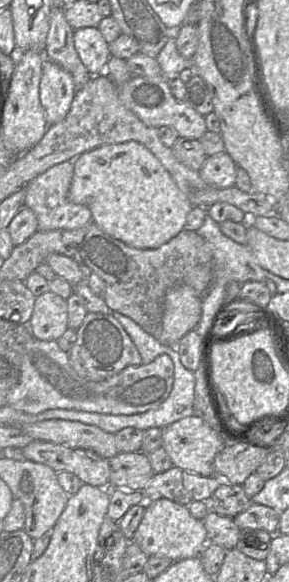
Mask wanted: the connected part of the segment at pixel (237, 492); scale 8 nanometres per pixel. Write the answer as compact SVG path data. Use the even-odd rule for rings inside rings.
M222 482L209 501L210 510L221 516L234 518L252 504L241 485Z

